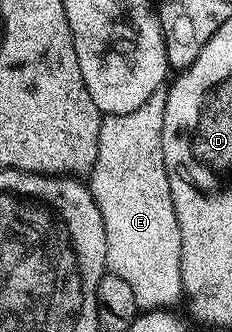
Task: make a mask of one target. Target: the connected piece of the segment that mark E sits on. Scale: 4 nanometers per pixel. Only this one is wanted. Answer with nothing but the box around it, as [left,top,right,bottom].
[88,89,183,310]

